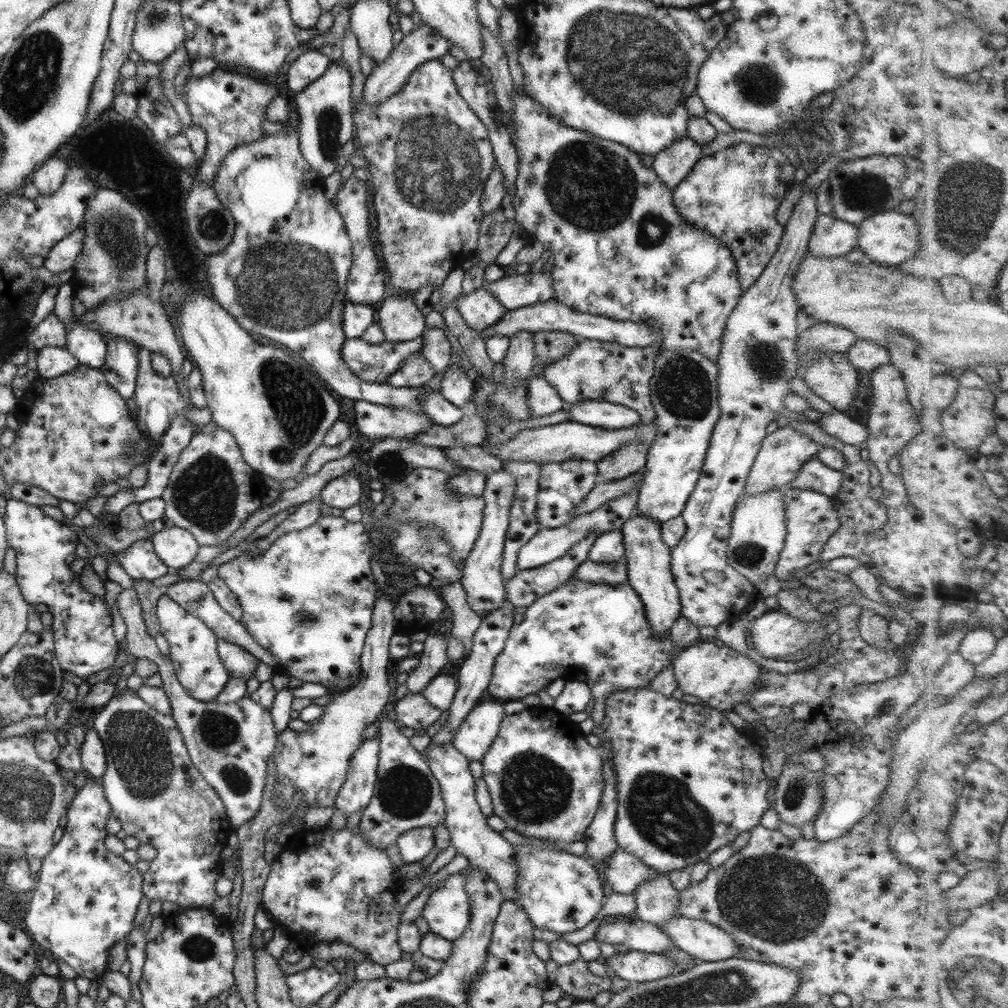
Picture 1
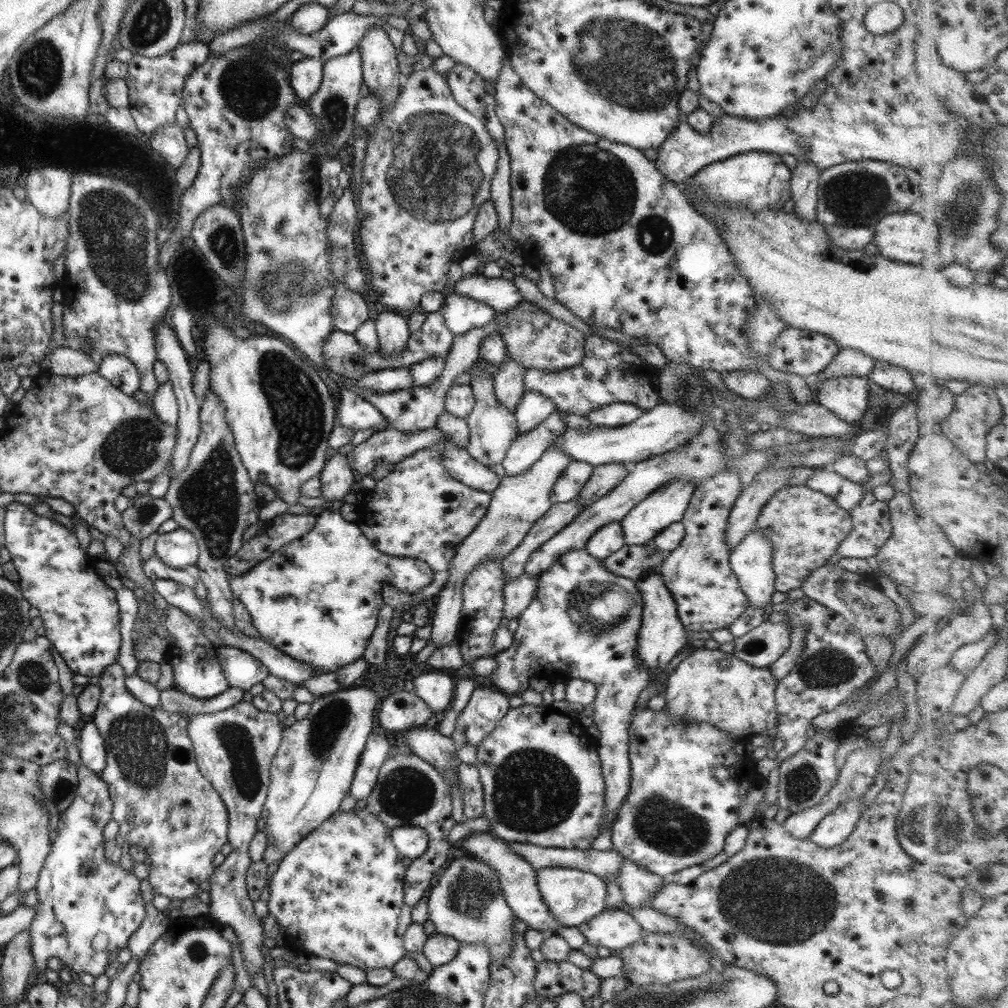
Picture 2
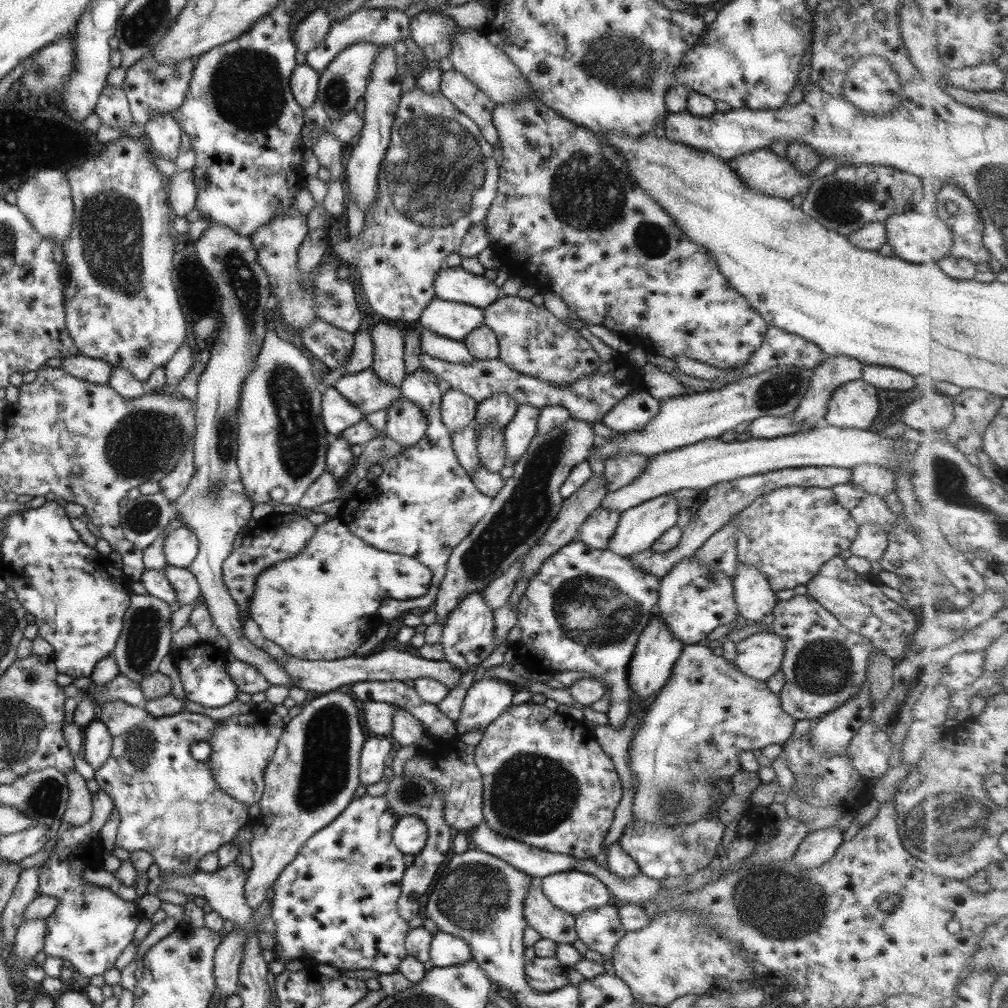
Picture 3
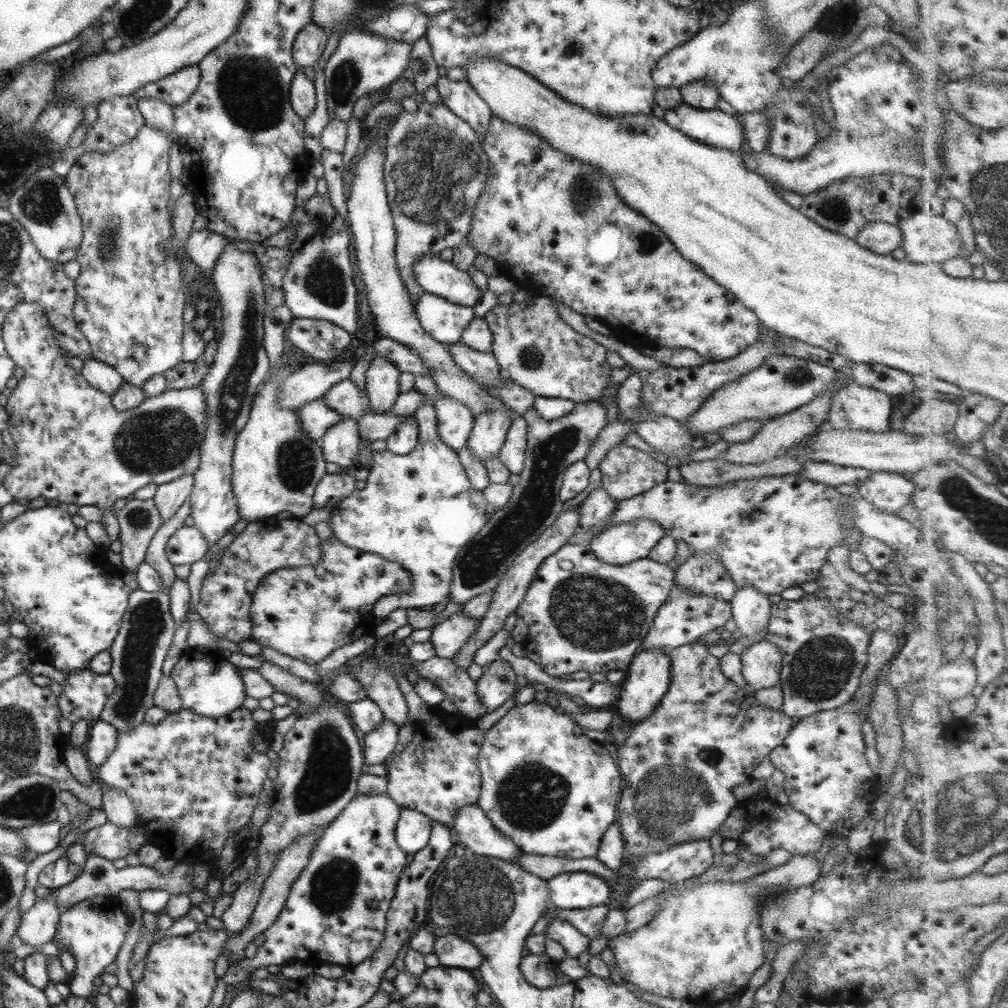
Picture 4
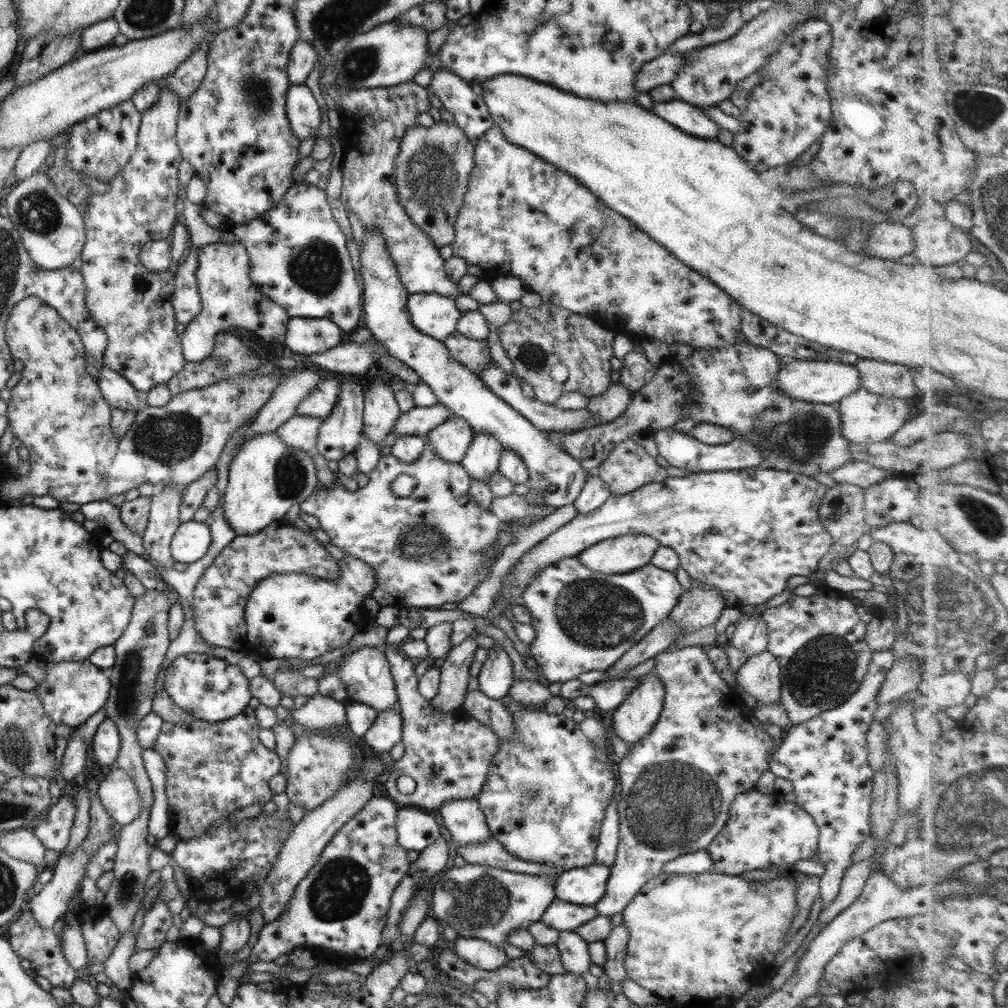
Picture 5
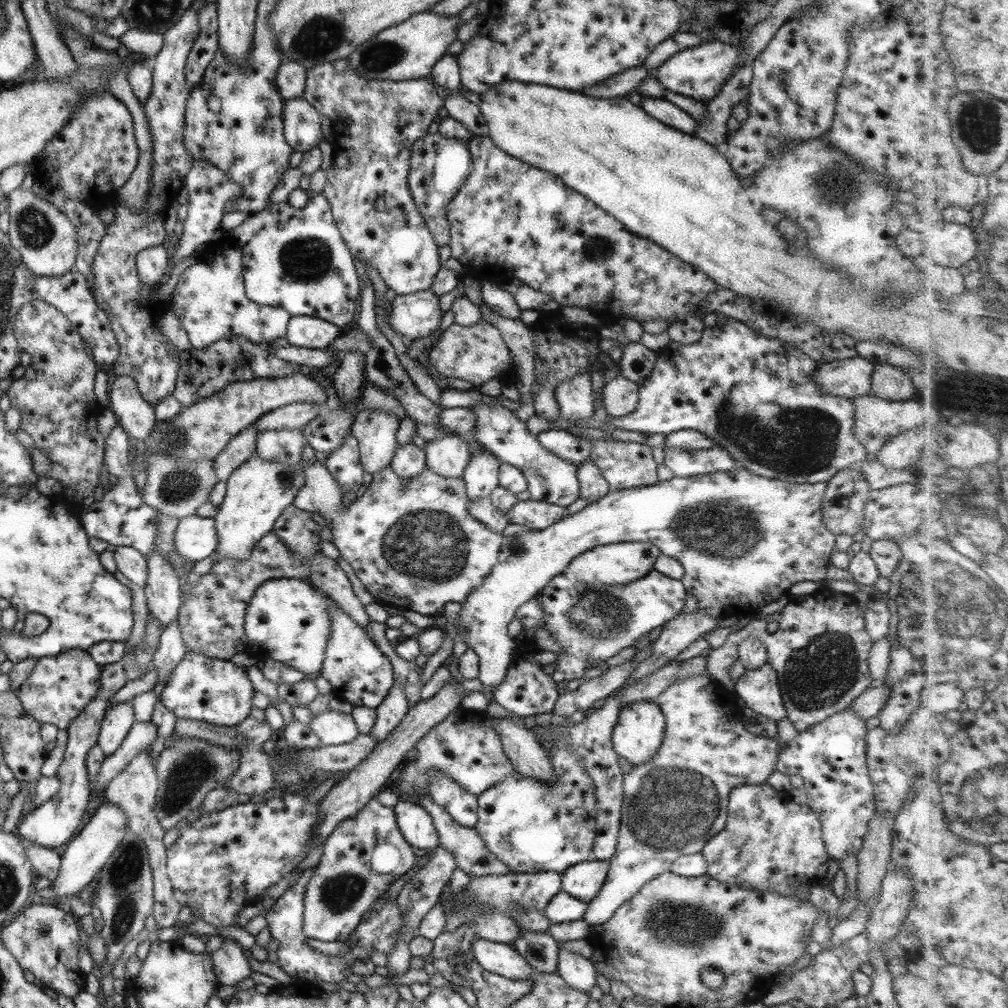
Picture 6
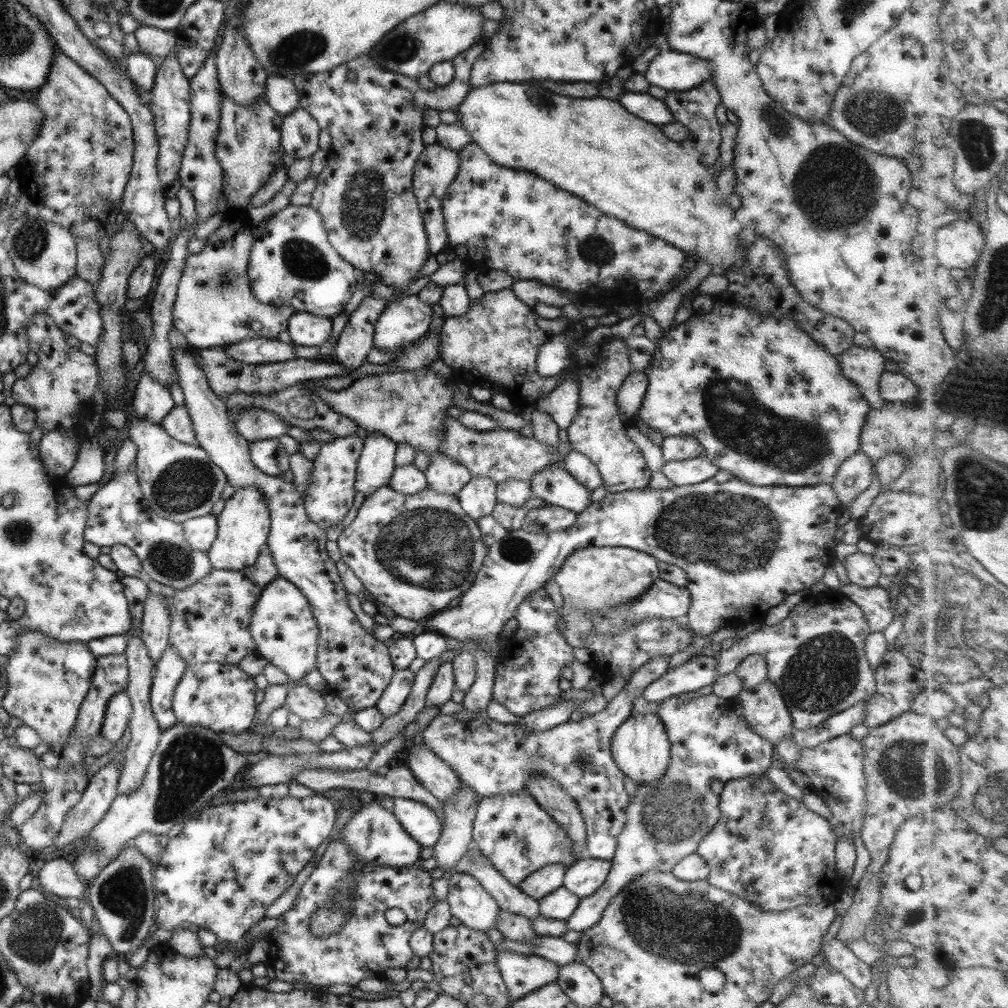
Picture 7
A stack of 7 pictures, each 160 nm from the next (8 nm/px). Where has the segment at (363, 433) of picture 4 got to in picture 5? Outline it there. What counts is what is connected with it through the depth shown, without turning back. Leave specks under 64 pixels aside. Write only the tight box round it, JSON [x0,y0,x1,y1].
[391,404,454,437]

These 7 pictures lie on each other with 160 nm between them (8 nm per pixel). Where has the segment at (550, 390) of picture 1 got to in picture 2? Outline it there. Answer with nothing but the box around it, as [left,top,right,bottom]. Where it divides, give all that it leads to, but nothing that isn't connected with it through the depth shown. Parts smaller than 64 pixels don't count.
[512,390,557,434]

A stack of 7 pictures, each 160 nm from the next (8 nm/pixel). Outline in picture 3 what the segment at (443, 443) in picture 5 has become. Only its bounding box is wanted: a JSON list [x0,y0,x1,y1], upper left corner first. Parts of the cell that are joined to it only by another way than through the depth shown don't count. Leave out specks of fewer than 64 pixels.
[440,390,476,433]

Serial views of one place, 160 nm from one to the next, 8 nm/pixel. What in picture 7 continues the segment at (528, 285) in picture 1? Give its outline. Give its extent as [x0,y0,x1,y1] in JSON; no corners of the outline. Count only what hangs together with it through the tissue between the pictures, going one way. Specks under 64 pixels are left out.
[290,37,488,292]

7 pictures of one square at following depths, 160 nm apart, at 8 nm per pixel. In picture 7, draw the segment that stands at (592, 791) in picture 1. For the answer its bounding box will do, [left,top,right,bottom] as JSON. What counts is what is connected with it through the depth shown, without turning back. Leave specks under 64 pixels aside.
[472,792,577,886]

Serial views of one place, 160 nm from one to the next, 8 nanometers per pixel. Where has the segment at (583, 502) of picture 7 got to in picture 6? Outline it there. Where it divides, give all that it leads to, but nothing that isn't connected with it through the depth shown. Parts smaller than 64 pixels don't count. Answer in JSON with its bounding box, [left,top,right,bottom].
[469,403,580,509]

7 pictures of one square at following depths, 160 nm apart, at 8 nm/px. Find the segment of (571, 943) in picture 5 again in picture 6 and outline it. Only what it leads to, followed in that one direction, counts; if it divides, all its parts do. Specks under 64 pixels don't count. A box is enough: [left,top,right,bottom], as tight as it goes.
[556,949,596,993]

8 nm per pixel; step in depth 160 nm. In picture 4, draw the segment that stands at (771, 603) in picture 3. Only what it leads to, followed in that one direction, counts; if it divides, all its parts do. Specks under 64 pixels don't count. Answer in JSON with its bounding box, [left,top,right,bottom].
[728,586,770,638]

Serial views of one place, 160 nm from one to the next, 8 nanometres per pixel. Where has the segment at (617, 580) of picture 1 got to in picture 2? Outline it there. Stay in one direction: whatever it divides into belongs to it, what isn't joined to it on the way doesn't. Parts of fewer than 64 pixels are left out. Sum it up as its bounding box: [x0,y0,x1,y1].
[602,541,664,581]

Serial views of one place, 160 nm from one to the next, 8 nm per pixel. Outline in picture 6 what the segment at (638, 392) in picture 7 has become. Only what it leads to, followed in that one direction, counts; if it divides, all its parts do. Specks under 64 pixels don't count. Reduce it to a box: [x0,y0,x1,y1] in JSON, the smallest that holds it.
[602,375,638,418]

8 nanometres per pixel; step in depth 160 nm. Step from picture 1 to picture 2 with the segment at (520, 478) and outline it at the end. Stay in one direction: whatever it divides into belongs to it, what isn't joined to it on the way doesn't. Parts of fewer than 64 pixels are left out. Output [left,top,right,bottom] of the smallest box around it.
[500,411,566,476]

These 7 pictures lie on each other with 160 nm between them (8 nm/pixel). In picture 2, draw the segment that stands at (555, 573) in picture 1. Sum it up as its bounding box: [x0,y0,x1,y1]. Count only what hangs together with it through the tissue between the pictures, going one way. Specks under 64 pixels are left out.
[502,573,538,620]

